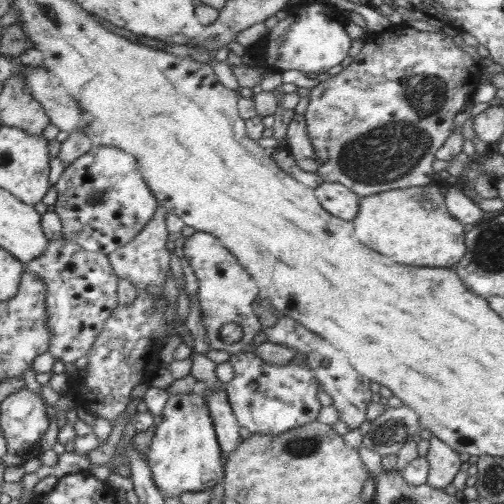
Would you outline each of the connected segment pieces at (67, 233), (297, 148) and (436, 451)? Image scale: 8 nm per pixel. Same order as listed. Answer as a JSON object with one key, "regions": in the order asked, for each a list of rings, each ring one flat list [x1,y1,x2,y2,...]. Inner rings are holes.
{"regions":[[[92,145,86,154,67,166,58,182,58,200,54,213,62,222,62,237,76,242,83,250,106,256,134,240,142,228,154,217,158,201,137,169,136,157,113,146]],[[292,115,284,136,287,138,286,149,290,151,297,165,302,170,315,173,317,169,316,153,308,136,306,121,303,115]],[[434,435,429,440,425,458,429,465,427,483,434,488,444,489,452,482,458,471,464,469,460,453]]]}

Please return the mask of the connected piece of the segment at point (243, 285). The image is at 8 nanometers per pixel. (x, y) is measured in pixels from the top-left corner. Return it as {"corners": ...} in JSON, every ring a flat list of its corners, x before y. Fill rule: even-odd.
{"corners":[[196,231,192,236,186,237,184,255,198,278,198,300,210,348,224,350,230,355,240,353,244,346,252,344,253,338,263,331,258,316,253,313,253,303,258,299,258,287,246,269,238,264,238,259,212,234],[228,323,238,324,244,329,244,336,231,345,220,340,220,329]]}

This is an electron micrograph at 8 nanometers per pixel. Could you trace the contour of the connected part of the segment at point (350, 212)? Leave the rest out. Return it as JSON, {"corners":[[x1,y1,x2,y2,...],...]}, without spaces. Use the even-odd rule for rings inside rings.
{"corners":[[323,182,313,190,320,206,329,214,352,222,358,215,360,197,343,184]]}

